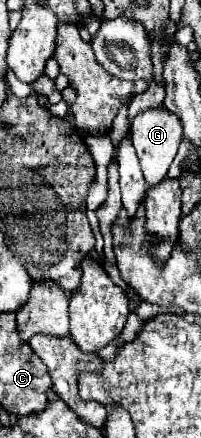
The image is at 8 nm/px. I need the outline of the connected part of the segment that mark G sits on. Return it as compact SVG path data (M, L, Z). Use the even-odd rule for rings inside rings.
M148 109L134 119L132 129L130 129L130 139L136 149L138 161L142 165L146 183L152 187L168 177L168 169L170 169L170 165L178 153L178 145L182 141L182 123L178 123L178 117L170 115L170 111Z

